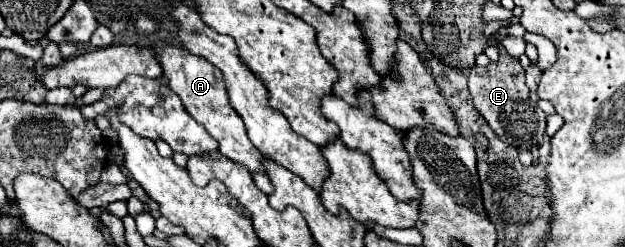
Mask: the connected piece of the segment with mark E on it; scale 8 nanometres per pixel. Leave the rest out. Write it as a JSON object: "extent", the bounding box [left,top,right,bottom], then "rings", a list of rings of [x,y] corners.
{"extent":[469,51,547,151],"rings":[[[501,51],[497,63],[489,63],[485,67],[479,65],[471,67],[469,91],[475,109],[485,117],[485,121],[499,135],[501,141],[515,145],[519,151],[541,145],[545,137],[547,115],[537,105],[531,103],[529,89],[525,85],[525,69],[521,67],[517,57],[511,57],[507,51]]]}

